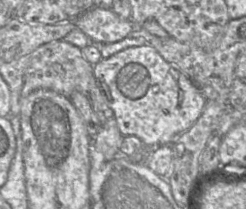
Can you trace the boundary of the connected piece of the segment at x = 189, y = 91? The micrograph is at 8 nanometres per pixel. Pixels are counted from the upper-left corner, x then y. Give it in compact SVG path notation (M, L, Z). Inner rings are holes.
M129 47L93 65L97 84L113 111L120 133L135 136L145 148L172 145L201 116L206 99L196 85L153 47Z

